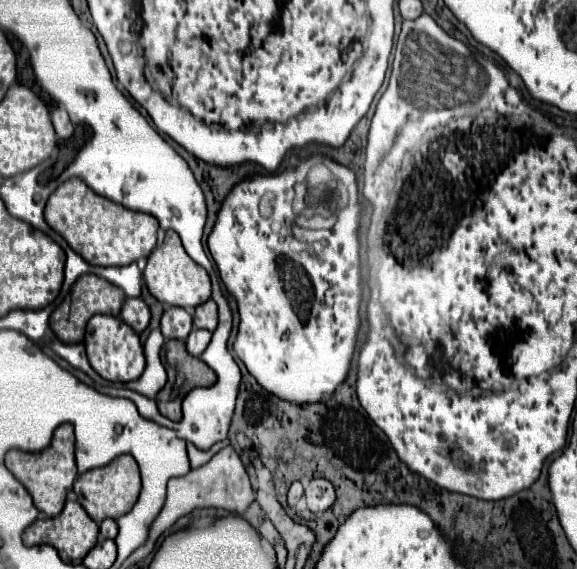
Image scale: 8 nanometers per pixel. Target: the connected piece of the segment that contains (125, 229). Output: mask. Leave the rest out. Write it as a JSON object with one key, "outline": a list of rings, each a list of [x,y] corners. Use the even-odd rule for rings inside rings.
{"outline":[[[70,178],[52,192],[44,218],[48,226],[56,230],[70,244],[70,248],[92,266],[126,266],[148,256],[156,246],[158,220],[154,216],[126,210],[124,206],[98,196],[88,190],[80,178]]]}

